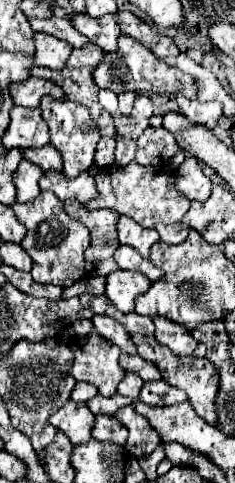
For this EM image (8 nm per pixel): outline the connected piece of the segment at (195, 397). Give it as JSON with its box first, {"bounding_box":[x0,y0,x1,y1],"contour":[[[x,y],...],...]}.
{"bounding_box":[80,294,218,428],"contour":[[[82,294],[80,296],[80,302],[82,306],[90,308],[94,314],[104,314],[104,316],[110,316],[118,322],[122,322],[126,326],[126,330],[130,332],[136,348],[138,348],[138,356],[152,362],[166,384],[174,386],[174,388],[180,388],[188,394],[190,398],[190,404],[194,408],[194,412],[202,418],[206,418],[206,422],[210,422],[212,426],[218,428],[218,410],[216,410],[216,398],[218,398],[218,370],[214,370],[214,364],[208,360],[208,358],[196,358],[196,356],[188,356],[188,358],[178,358],[176,354],[170,354],[170,350],[166,350],[164,346],[160,346],[156,340],[154,340],[154,324],[150,318],[146,316],[140,316],[136,312],[120,312],[116,306],[112,306],[112,302],[108,302],[108,298],[104,296],[90,296],[90,294]]]}

